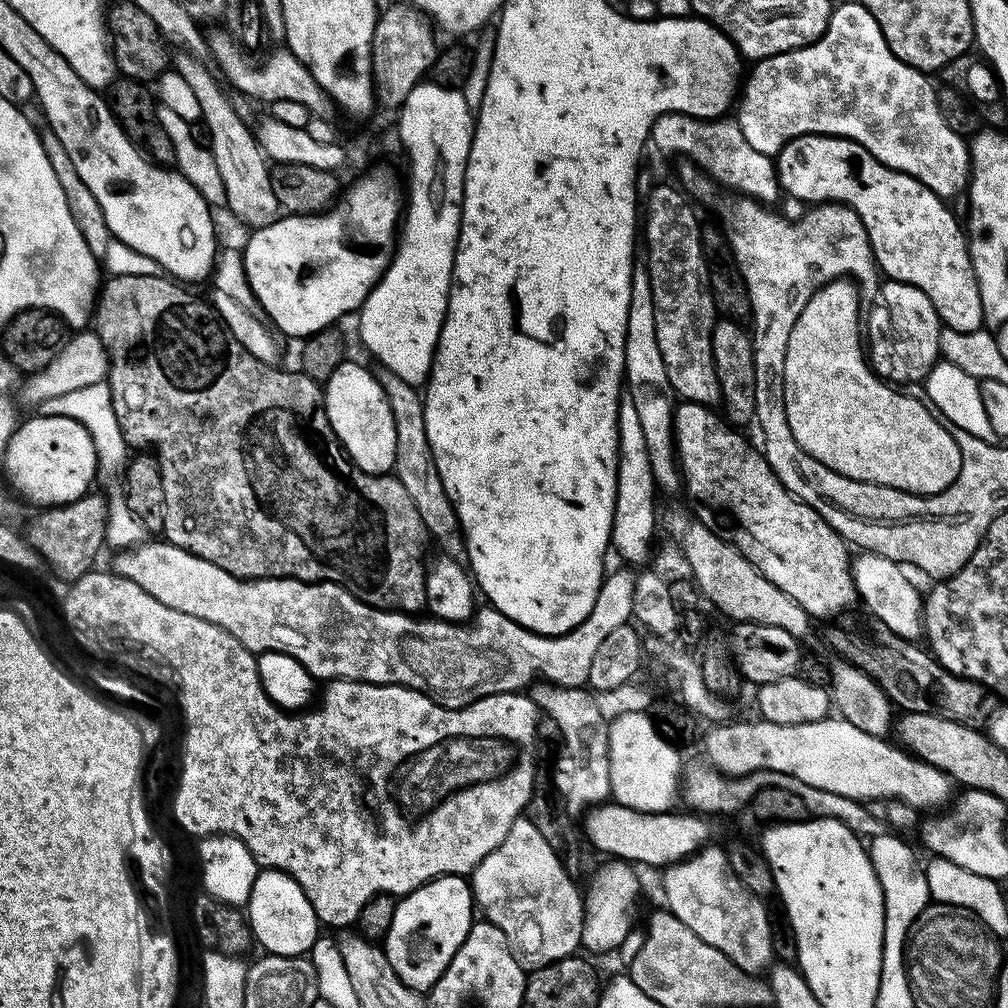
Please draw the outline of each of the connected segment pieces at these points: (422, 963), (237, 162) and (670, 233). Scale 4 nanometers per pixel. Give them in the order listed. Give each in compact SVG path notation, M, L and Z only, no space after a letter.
M438 876L434 880L415 888L397 903L394 910L394 922L390 922L388 935L382 941L385 956L388 957L390 966L402 978L408 988L417 990L431 989L446 966L454 958L454 954L462 946L468 931L472 929L471 908L474 903L471 883L464 876Z
M180 54L174 60L175 71L180 72L182 78L186 78L186 83L194 89L194 94L198 97L198 106L202 106L200 120L208 127L207 143L225 187L228 208L245 226L263 228L282 212L280 198L276 196L271 184L270 161L264 155L264 149L260 147L255 133L250 128L248 130L249 123L235 113L229 93L224 93L216 85L217 77L212 77L202 65L204 64L199 59L189 54Z
M657 183L647 192L648 201L642 204L642 244L648 247L646 267L654 294L658 350L662 350L662 362L666 362L673 393L681 401L716 406L721 399L712 357L712 327L718 313L708 285L708 267L700 241L702 224L696 221L689 197L676 188Z

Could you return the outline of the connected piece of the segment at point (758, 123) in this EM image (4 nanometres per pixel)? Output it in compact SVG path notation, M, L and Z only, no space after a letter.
M837 3L832 10L832 17L826 26L826 30L818 37L813 44L807 44L804 48L795 48L782 54L774 54L766 57L765 60L757 60L751 65L752 73L748 76L748 81L744 84L744 93L739 93L738 107L734 112L734 119L740 125L742 134L746 134L746 142L754 146L762 154L775 157L777 152L781 152L786 144L799 136L841 136L844 140L852 140L856 144L861 144L874 158L878 158L886 166L890 166L899 172L910 174L918 182L922 182L935 196L949 198L965 191L970 179L970 148L966 143L965 137L950 130L950 127L943 121L942 114L939 112L939 102L937 100L937 89L932 88L932 84L927 75L910 67L906 62L902 62L890 50L878 22L870 14L870 10L864 8L863 3L839 4Z

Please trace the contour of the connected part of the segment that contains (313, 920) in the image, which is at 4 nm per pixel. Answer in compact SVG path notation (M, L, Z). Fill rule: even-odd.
M276 869L259 871L248 899L248 923L253 939L273 956L307 955L320 935L320 923L305 892L289 875Z

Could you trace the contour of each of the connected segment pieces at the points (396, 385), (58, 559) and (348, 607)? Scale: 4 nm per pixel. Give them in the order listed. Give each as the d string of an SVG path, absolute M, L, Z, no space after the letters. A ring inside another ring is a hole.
M387 370L379 373L378 379L386 394L386 402L390 402L390 414L394 414L394 434L396 435L396 466L394 475L402 486L406 486L406 494L410 494L414 506L418 506L418 514L422 518L424 528L433 541L440 540L445 553L459 557L465 551L464 537L460 523L456 517L454 506L446 494L446 486L442 486L442 478L438 478L438 466L432 457L430 442L426 438L426 414L424 398L417 385L408 384L398 374Z
M89 494L80 497L73 504L48 506L43 509L40 520L34 520L33 526L39 537L40 545L49 551L49 559L55 560L51 569L65 571L77 580L82 574L93 571L96 555L106 544L108 530L108 505L105 497Z
M141 542L133 547L126 548L115 553L116 564L114 570L119 576L130 578L134 582L138 582L138 586L142 586L142 590L146 590L146 594L150 594L154 598L158 598L158 602L162 602L166 606L170 606L174 610L182 614L190 614L194 618L202 618L206 622L210 622L214 626L218 626L222 630L226 630L234 638L238 638L238 642L242 642L242 646L247 648L253 654L267 652L272 649L282 651L287 656L293 656L300 661L305 668L315 670L314 676L317 681L331 682L333 680L361 680L367 684L401 684L404 688L413 688L420 692L420 676L416 678L414 687L412 687L412 654L406 654L404 650L386 646L384 642L376 640L376 624L380 626L380 620L376 620L376 608L372 608L361 597L351 596L341 584L330 584L327 582L309 582L307 580L294 580L291 578L269 578L267 580L239 580L238 577L230 575L226 570L222 570L218 566L214 566L210 562L206 562L202 558L198 558L194 554L190 554L186 550L182 550L178 546L167 542L159 542L160 544L148 544L149 542Z

